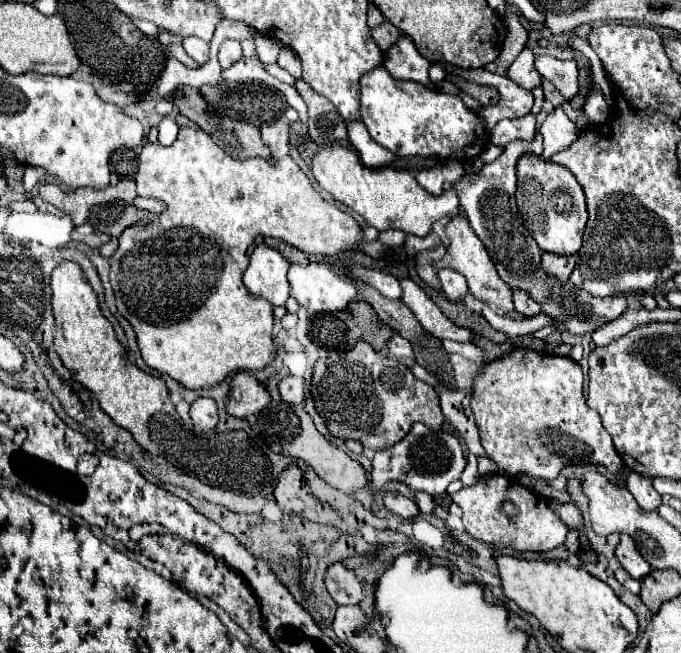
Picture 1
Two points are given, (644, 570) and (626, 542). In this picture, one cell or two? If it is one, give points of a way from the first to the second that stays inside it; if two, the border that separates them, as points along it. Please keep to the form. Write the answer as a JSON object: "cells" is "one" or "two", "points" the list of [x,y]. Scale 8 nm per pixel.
{"cells":"one","points":[[636,559]]}

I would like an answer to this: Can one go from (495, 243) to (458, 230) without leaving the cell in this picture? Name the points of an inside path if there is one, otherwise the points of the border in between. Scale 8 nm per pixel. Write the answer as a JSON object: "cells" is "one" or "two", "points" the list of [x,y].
{"cells":"two","points":[[464,215],[468,219],[470,228],[474,230],[476,236],[486,247],[500,278],[513,289]]}

